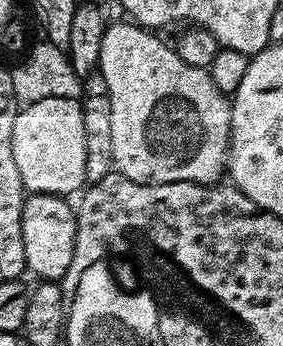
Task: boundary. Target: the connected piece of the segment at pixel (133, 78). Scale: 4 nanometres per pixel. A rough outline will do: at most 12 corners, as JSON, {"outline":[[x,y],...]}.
{"outline":[[106,27],[114,169],[218,183],[230,97],[156,31]]}

